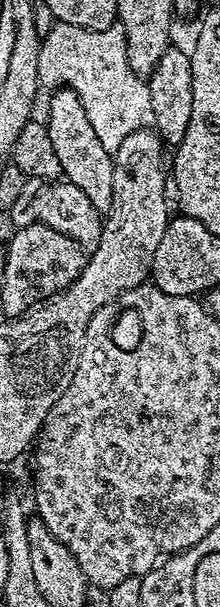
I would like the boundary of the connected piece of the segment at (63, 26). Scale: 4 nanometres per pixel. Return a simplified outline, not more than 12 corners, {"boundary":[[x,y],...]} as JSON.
{"boundary":[[62,21],[43,37],[41,82],[76,92],[115,154],[153,124],[123,28]]}

